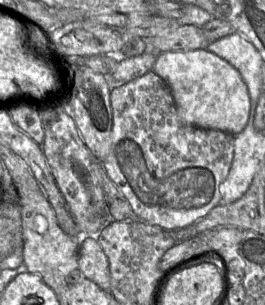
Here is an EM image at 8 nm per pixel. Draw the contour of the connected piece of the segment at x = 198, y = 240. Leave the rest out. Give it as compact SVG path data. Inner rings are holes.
M220 227L191 236L168 249L160 260L161 274L180 260L196 253L215 250L227 262L239 256L239 244L244 230L238 227Z

